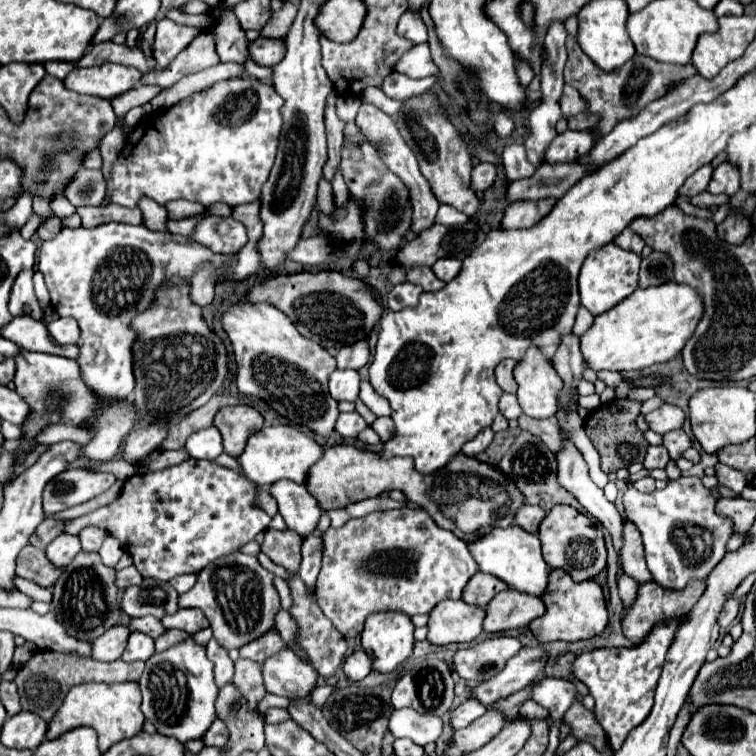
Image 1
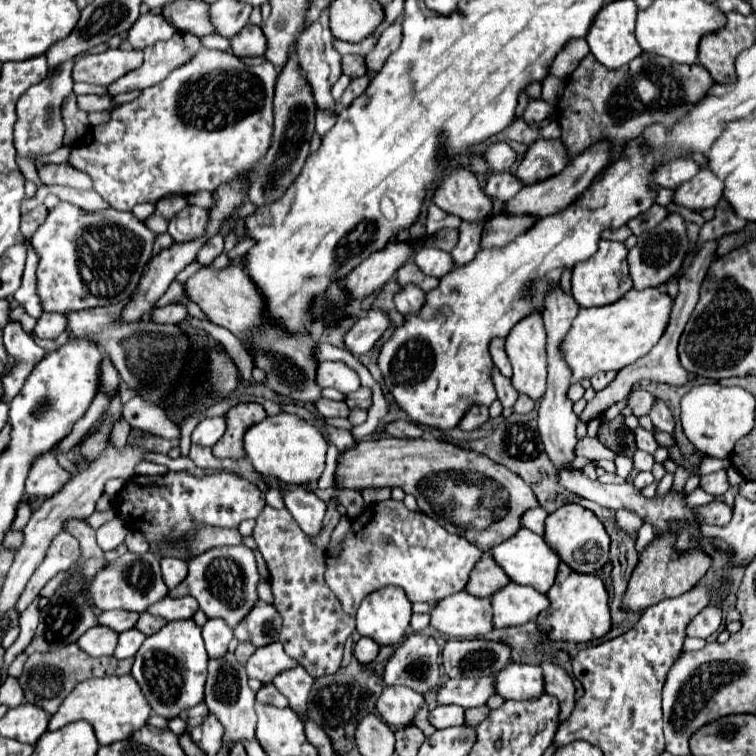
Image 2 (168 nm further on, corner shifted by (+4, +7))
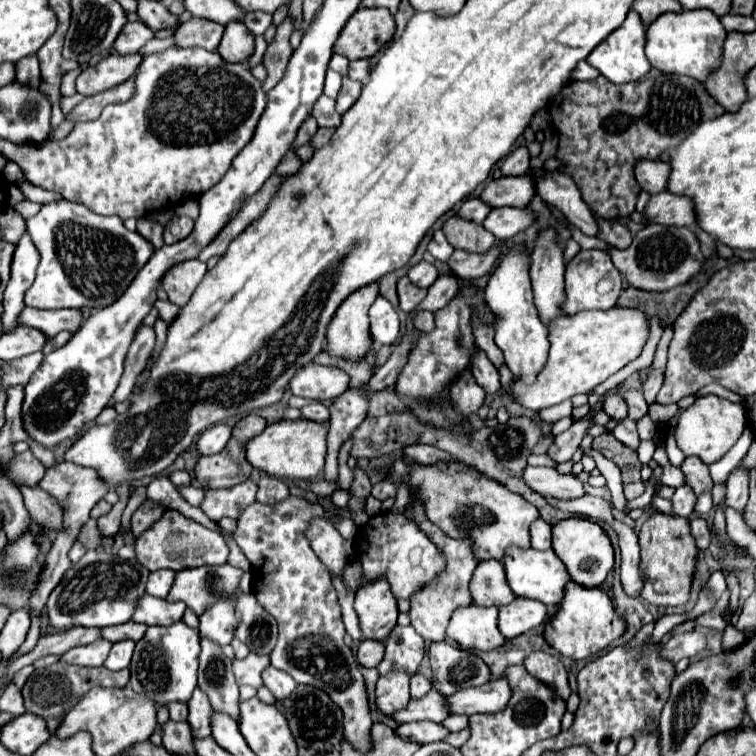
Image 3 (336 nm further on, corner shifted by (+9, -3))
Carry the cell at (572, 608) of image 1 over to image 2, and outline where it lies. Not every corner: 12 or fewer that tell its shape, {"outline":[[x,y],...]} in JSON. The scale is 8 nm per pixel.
{"outline":[[560,564],[540,612],[550,640],[592,642],[612,626],[596,574]]}

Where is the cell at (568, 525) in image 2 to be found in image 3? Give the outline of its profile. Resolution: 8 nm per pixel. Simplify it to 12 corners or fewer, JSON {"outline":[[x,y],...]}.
{"outline":[[595,520],[553,526],[553,550],[571,580],[597,588],[615,564]]}

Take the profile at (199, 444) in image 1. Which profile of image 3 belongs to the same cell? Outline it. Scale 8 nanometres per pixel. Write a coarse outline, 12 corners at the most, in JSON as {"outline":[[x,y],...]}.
{"outline":[[215,424],[197,436],[201,456],[225,448],[231,428]]}

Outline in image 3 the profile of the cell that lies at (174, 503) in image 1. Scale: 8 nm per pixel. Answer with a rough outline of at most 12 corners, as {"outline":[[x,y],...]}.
{"outline":[[257,486],[205,490],[201,510],[215,522],[239,518]]}

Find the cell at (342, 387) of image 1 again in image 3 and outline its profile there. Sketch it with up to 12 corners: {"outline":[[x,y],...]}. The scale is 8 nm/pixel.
{"outline":[[307,364],[289,382],[295,396],[335,400],[349,374]]}

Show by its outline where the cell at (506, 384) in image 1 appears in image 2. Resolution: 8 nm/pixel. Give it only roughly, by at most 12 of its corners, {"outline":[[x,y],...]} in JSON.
{"outline":[[492,338],[490,354],[494,366],[512,378],[512,366],[506,356],[504,340]]}

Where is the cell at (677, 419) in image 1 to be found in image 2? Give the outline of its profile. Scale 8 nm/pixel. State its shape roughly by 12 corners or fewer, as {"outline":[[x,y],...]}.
{"outline":[[636,388],[628,394],[628,408],[636,416],[648,414],[654,396]]}

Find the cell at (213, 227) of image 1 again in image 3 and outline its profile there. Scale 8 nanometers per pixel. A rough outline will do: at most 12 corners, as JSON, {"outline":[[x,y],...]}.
{"outline":[[175,216],[167,222],[163,240],[175,244],[193,230],[189,216]]}

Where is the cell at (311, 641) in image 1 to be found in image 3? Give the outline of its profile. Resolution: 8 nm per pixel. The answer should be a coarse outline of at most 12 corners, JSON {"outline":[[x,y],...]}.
{"outline":[[255,502],[235,542],[277,620],[271,664],[331,694],[373,750],[367,690],[331,574],[303,530],[335,510]]}

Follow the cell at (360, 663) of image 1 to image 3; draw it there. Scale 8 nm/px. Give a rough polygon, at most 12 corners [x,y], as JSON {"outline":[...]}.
{"outline":[[361,640],[357,660],[373,668],[383,658],[383,642]]}

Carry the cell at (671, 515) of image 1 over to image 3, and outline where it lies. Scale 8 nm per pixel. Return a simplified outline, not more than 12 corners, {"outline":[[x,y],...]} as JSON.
{"outline":[[527,466],[525,482],[541,496],[585,496],[575,474]]}

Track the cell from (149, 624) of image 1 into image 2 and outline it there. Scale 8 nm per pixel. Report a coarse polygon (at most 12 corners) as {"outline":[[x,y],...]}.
{"outline":[[98,612],[98,624],[114,632],[134,628],[136,612]]}

